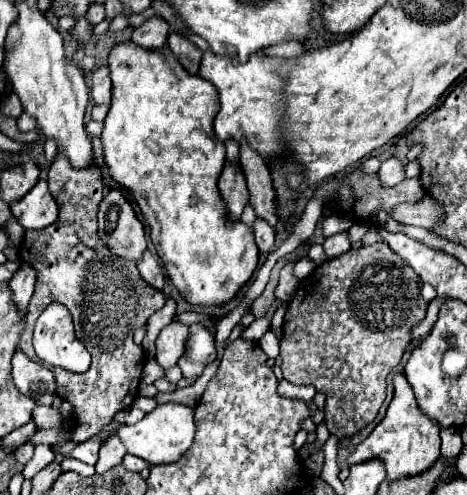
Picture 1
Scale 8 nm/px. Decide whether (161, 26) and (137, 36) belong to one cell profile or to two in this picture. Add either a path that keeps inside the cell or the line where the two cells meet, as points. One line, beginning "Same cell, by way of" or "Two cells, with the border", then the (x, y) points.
Same cell, by way of (140, 41)

